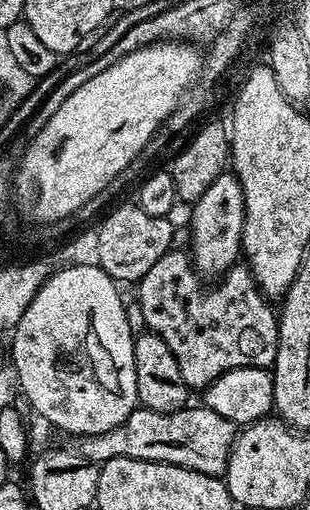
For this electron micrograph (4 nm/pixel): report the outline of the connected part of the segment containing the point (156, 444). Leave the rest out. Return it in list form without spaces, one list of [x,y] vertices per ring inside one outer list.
[[[186,406],[174,412],[156,412],[150,408],[136,407],[115,430],[103,434],[82,436],[76,441],[76,451],[88,460],[104,462],[122,456],[171,466],[183,466],[199,474],[224,477],[225,467],[237,438],[238,425],[232,424],[223,414],[204,406]]]

